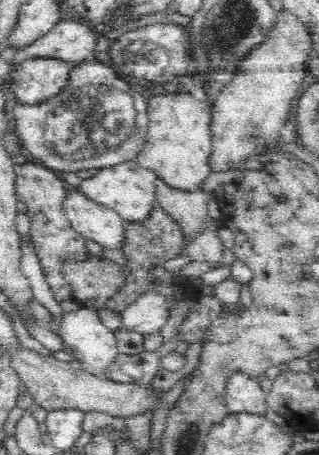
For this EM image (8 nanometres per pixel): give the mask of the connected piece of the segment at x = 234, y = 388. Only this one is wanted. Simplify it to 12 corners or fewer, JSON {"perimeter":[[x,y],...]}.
{"perimeter":[[243,374],[226,390],[230,414],[272,411],[259,381]]}

